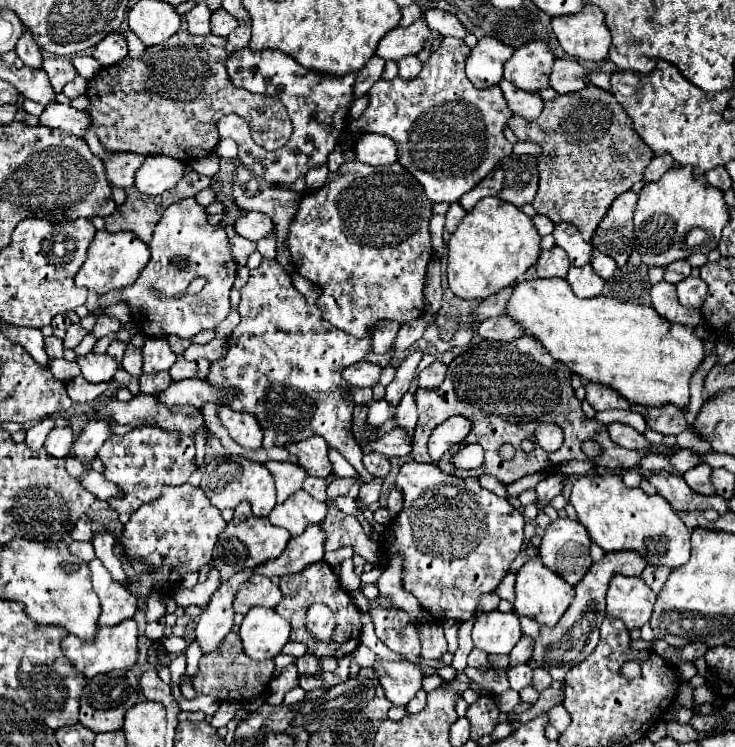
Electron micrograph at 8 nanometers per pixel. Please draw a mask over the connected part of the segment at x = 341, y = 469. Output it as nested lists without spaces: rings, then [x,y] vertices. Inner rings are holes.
[[[329,446],[328,457],[332,462],[333,472],[337,477],[352,477],[357,471],[349,464],[349,462],[334,448]]]

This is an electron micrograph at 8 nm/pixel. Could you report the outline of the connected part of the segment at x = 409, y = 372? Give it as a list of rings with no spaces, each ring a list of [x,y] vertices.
[[[418,350],[418,352],[412,352],[404,362],[400,362],[394,380],[386,386],[386,396],[384,396],[384,400],[386,400],[390,406],[396,408],[396,406],[400,404],[402,396],[410,390],[410,382],[412,382],[412,378],[414,378],[414,370],[416,370],[416,366],[418,366],[420,360],[422,360],[422,352]]]

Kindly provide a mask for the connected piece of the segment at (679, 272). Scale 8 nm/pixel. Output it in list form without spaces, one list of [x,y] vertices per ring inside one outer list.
[[[678,260],[678,262],[672,262],[670,266],[666,266],[664,280],[672,282],[672,284],[678,284],[688,276],[690,276],[690,262],[688,260]]]

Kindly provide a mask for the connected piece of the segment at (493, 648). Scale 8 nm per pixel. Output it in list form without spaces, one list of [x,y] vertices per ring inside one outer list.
[[[498,610],[490,614],[478,614],[472,630],[474,646],[488,654],[510,654],[516,642],[522,638],[520,622],[514,612],[502,614]]]

